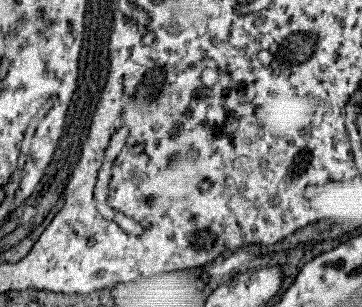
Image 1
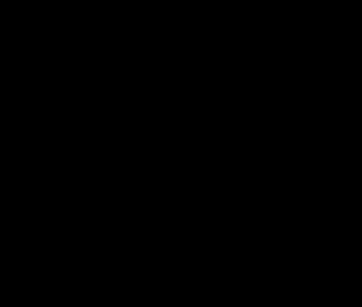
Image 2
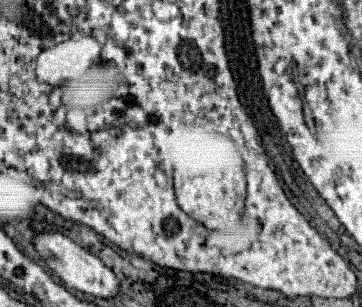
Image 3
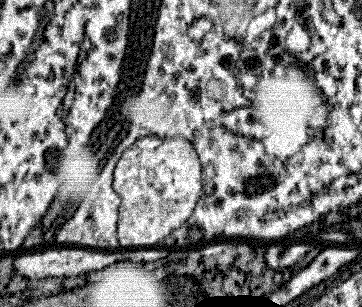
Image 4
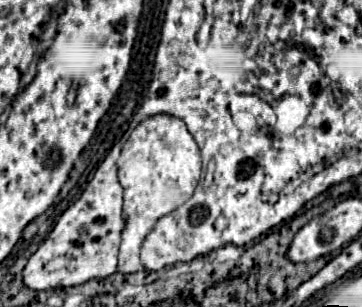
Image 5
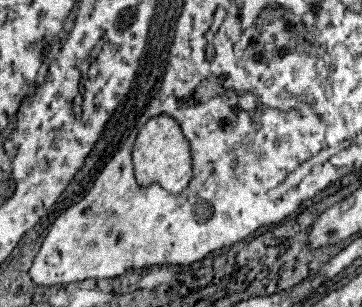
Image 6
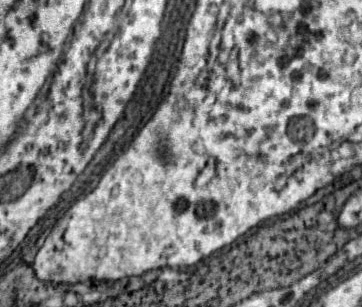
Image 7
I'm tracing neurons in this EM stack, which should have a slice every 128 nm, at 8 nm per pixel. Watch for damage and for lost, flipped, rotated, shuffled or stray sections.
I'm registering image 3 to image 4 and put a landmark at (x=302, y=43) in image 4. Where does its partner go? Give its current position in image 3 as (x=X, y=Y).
(x=60, y=33)

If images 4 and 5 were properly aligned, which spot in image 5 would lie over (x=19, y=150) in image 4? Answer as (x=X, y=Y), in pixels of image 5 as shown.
(x=19, y=144)

